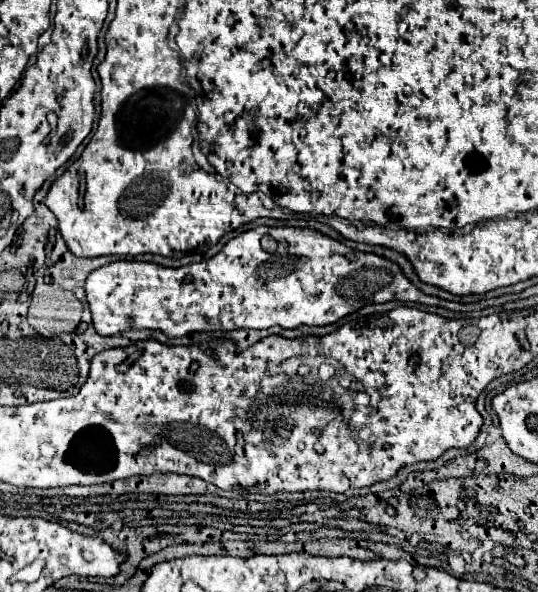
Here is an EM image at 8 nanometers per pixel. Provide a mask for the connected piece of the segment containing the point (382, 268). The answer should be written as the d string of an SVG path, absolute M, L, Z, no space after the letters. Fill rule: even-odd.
M257 226L231 238L219 254L199 264L187 264L181 268L163 268L149 262L113 262L91 272L85 282L87 302L93 314L93 326L101 336L113 336L129 328L161 330L167 338L181 338L193 332L231 332L239 328L271 328L281 326L293 330L299 326L327 326L339 322L343 316L357 312L359 308L375 302L417 302L439 306L439 298L425 296L417 290L399 270L395 262L389 262L375 254L363 254L347 248L345 244L327 238L307 228L271 228ZM269 234L277 240L273 254L265 252L259 240Z

